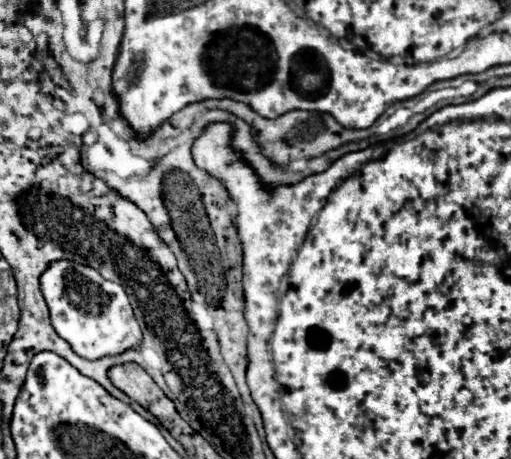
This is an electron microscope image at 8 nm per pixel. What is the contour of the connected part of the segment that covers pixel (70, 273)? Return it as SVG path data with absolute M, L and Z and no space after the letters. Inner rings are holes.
M68 259L50 263L40 275L40 291L48 305L52 327L80 357L100 359L104 355L118 355L138 345L142 339L124 287L104 279L90 265Z

